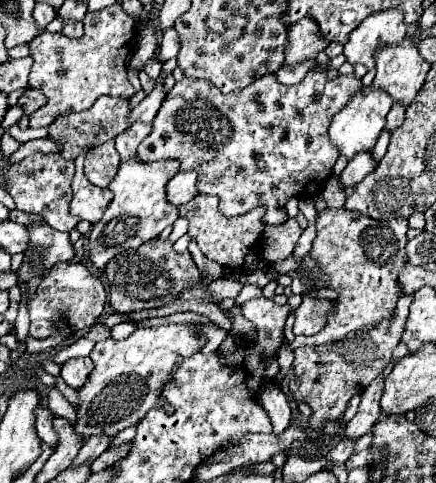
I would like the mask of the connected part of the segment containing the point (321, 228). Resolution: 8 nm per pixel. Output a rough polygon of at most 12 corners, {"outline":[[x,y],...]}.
{"outline":[[346,208],[316,220],[310,258],[338,294],[294,350],[370,330],[402,294],[408,220]]}

